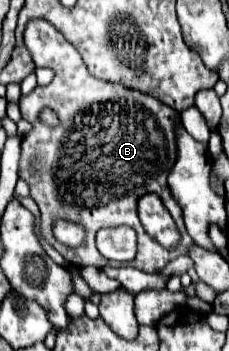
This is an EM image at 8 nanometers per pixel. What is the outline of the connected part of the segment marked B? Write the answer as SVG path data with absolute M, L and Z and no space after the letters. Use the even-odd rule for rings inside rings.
M30 20L28 28L24 32L24 42L28 50L32 52L32 60L36 66L46 66L56 72L54 80L48 86L36 86L30 94L20 96L20 112L22 118L26 118L32 124L32 130L22 138L22 154L20 154L20 166L18 166L18 178L28 182L32 200L38 204L42 212L42 234L54 246L70 264L84 268L84 266L96 266L104 268L106 264L112 264L106 260L94 244L94 236L100 228L106 226L132 226L138 234L138 252L136 258L130 262L130 266L156 274L160 272L170 260L188 254L190 246L194 244L188 236L182 220L182 210L174 202L170 190L166 188L166 176L170 168L174 166L174 154L176 154L176 138L172 128L174 110L166 104L162 104L156 98L150 98L148 94L142 94L138 90L130 90L122 84L112 84L104 80L96 80L88 74L80 54L74 46L70 46L64 36L48 22L44 20ZM44 108L50 108L56 112L58 118L70 118L70 128L74 120L74 130L70 130L68 138L62 138L66 142L66 150L62 150L62 158L58 162L42 162L42 170L38 170L38 158L34 158L34 130L38 126L44 126L40 120L40 112ZM78 110L86 110L86 114L78 114ZM58 164L58 170L54 170ZM146 192L154 192L160 196L168 212L172 214L182 240L180 246L174 250L162 248L154 238L150 238L140 220L138 220L138 198ZM98 202L98 204L88 204ZM56 220L68 220L74 224L80 224L86 230L84 244L70 248L60 244L54 234L54 222Z

